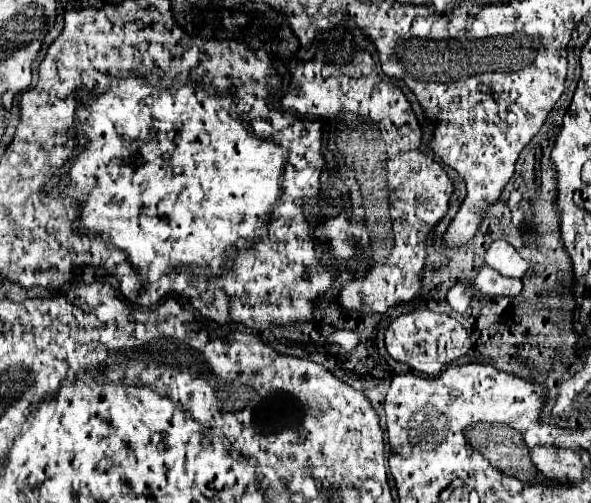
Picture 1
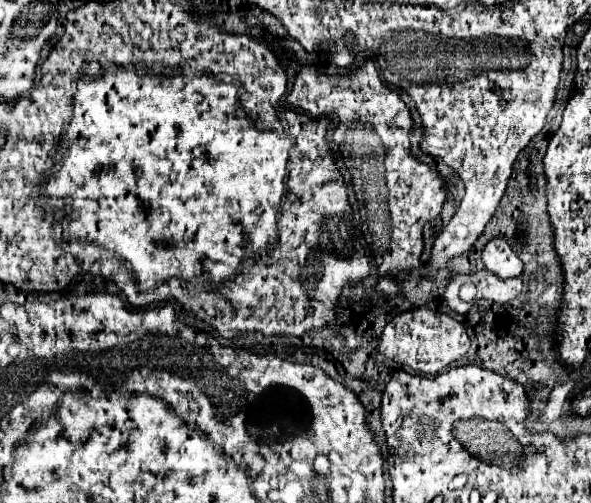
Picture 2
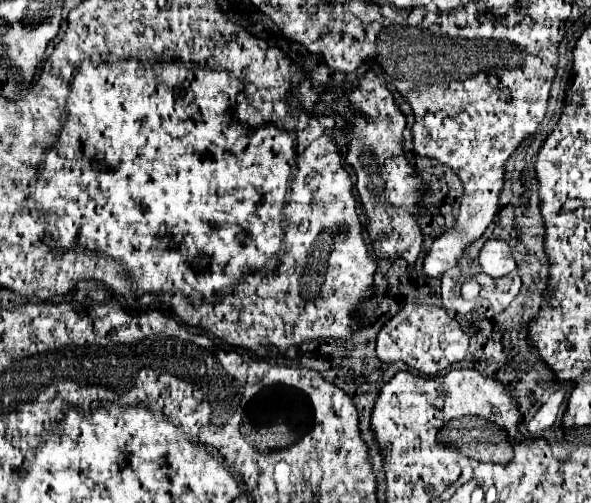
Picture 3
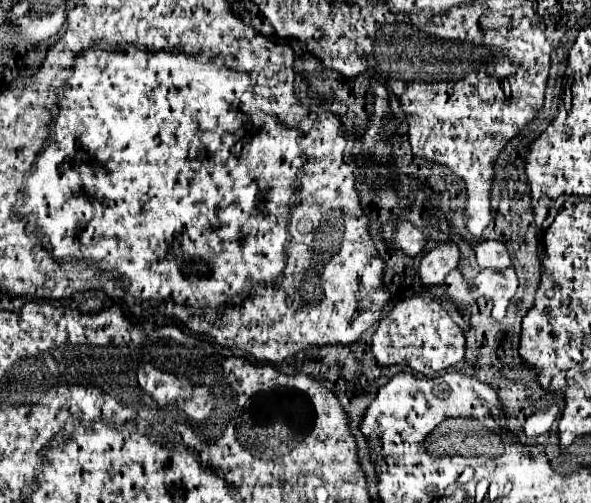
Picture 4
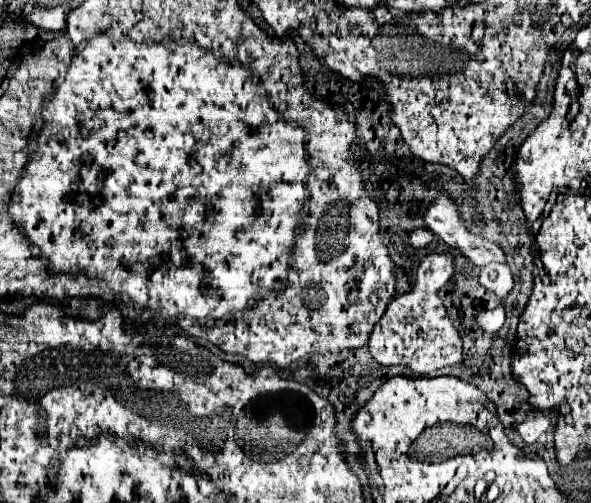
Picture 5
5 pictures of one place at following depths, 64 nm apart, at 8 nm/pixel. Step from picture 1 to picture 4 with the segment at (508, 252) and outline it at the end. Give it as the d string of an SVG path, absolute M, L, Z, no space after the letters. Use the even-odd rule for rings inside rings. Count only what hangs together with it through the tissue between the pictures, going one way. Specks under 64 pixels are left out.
M484 240L484 242L476 242L472 246L478 266L480 268L496 268L496 270L504 270L510 266L510 256L508 250L502 242L498 240Z

